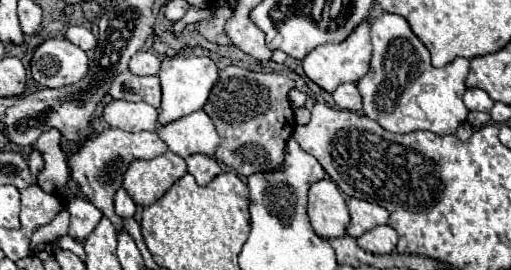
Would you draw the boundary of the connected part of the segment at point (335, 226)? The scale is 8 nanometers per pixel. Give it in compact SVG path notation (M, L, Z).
M330 179L314 181L308 189L308 217L318 237L346 235L346 223L350 221L346 201L338 185Z

